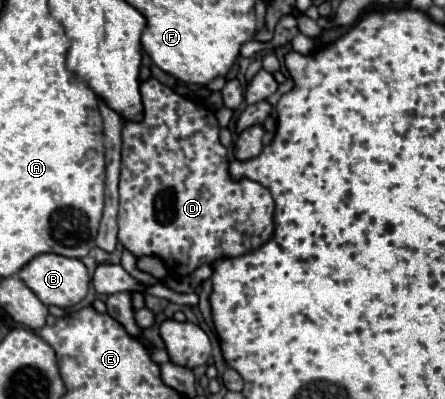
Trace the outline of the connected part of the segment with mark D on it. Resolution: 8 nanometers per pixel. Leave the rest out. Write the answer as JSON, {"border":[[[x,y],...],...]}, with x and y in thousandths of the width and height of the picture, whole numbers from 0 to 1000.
{"border":[[[335,195],[330,206],[317,211],[317,241],[321,241],[321,271],[326,271],[326,296],[308,311],[299,306],[276,306],[276,376],[272,376],[272,434],[267,449],[267,519],[265,519],[265,602],[294,627],[303,642],[357,642],[375,677],[384,682],[380,692],[425,692],[429,682],[438,682],[452,662],[492,652],[492,647],[524,647],[524,642],[542,642],[555,637],[573,622],[582,622],[587,612],[596,612],[609,586],[613,586],[613,496],[604,486],[604,476],[596,466],[587,466],[582,456],[569,456],[560,446],[542,446],[542,451],[524,451],[515,436],[515,406],[510,406],[510,371],[501,361],[492,361],[492,311],[488,311],[488,291],[474,271],[447,266],[411,241],[402,241],[393,226],[384,226],[380,216],[362,211],[348,195]]]}

